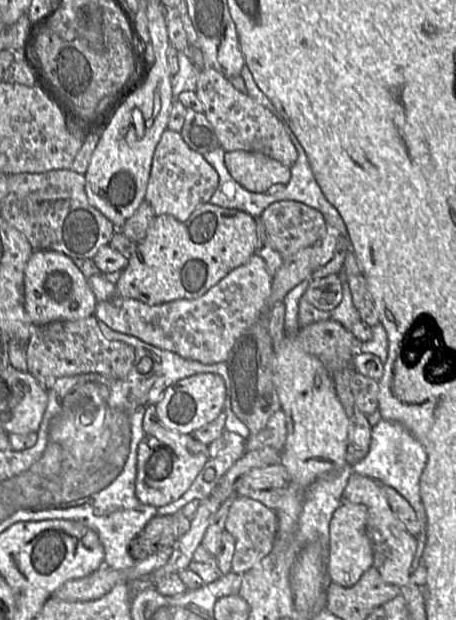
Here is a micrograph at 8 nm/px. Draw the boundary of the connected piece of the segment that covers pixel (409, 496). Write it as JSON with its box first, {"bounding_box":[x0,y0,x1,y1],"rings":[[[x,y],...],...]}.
{"bounding_box":[352,419,427,527],"rings":[[[380,419],[372,426],[368,454],[352,466],[359,474],[366,475],[400,493],[413,507],[421,523],[426,527],[427,513],[420,494],[420,477],[427,463],[427,452],[422,443],[402,424]]]}

